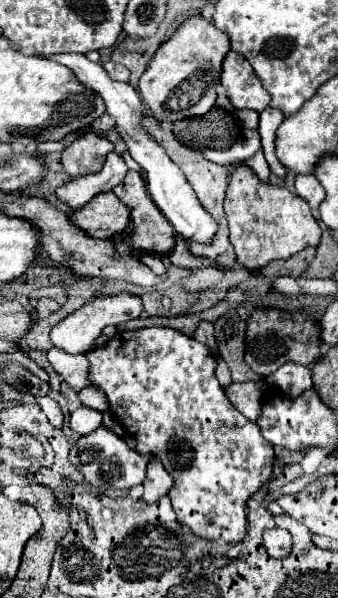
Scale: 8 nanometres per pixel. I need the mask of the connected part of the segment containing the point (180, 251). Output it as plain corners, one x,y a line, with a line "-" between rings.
177,237
177,247
167,257
169,257
171,263
181,265
181,267
187,267
187,269
195,269
195,267
203,267
203,265
213,265
215,267
215,263
209,263
207,259
193,257
191,251
187,249
187,245
183,245
183,239
181,237

